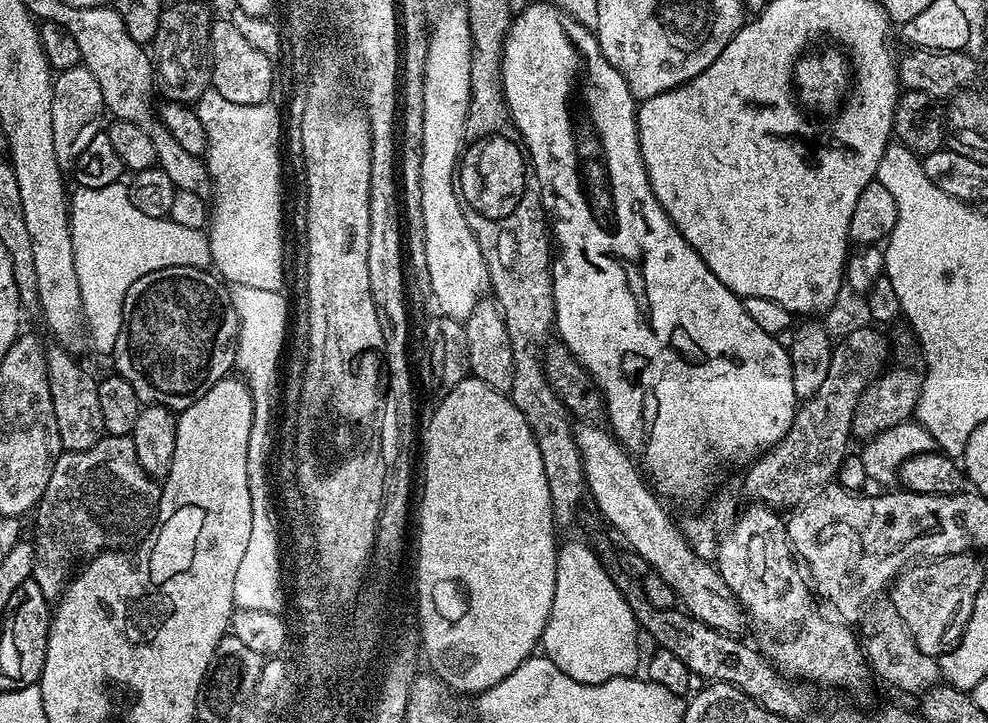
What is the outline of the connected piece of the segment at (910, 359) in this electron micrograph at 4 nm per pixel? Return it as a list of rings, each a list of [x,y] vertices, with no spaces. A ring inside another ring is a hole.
[[[916,350],[904,352],[895,360],[896,357],[858,398],[858,406],[852,415],[852,436],[860,439],[860,442],[871,440],[873,436],[882,434],[882,430],[890,430],[890,426],[898,426],[903,420],[913,419],[923,392],[924,361]]]

